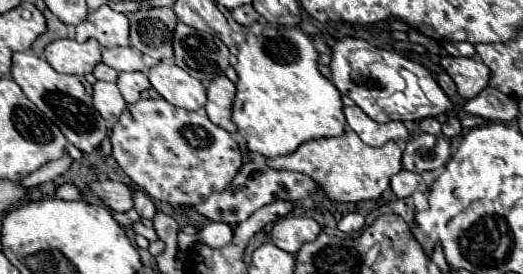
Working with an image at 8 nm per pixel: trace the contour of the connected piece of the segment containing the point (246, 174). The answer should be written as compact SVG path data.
M251 161L251 163L245 163L239 169L239 173L235 175L235 179L231 181L231 185L225 191L213 193L207 201L203 201L201 205L195 205L193 209L197 213L201 213L203 217L207 217L209 221L221 221L221 223L227 223L227 225L233 227L233 225L245 221L247 217L251 217L263 205L269 205L269 203L273 203L277 199L299 201L299 199L309 197L315 191L319 191L317 183L311 177L303 175L303 173L275 171L265 161Z

